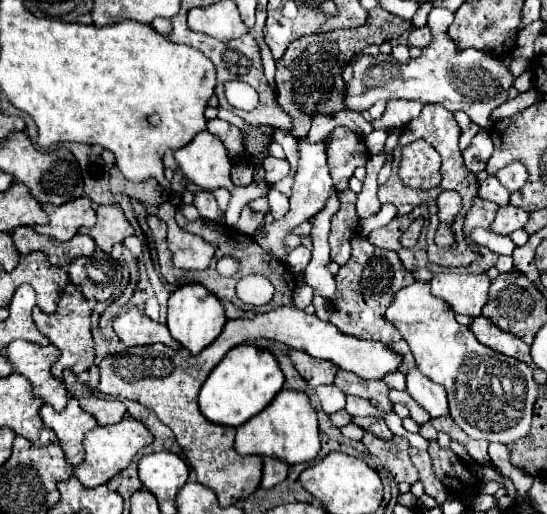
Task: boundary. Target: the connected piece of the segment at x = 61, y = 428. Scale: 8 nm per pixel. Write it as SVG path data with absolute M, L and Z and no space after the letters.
M71 399L61 413L53 411L51 405L43 405L39 409L39 415L41 415L43 423L55 431L55 435L59 439L59 445L65 451L67 463L71 467L79 465L83 461L83 455L85 455L81 441L83 441L85 433L91 431L97 425L95 417L85 413L79 407L77 399Z

